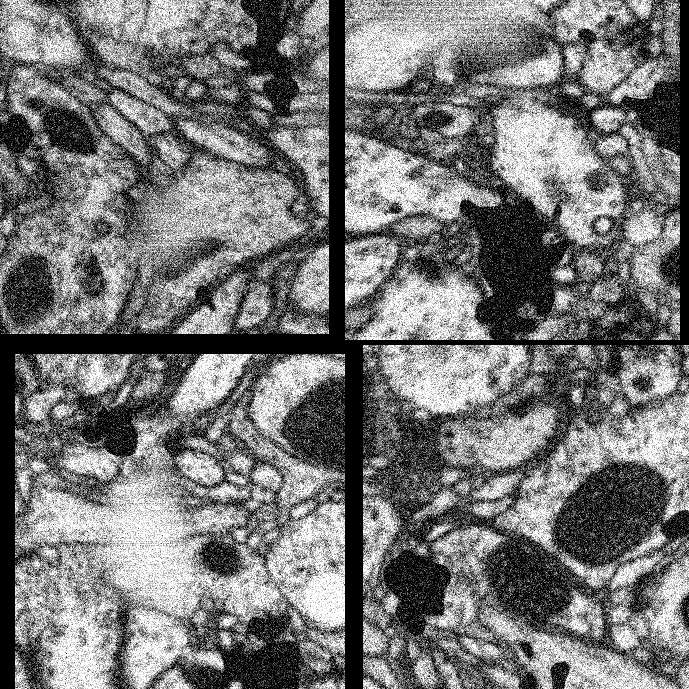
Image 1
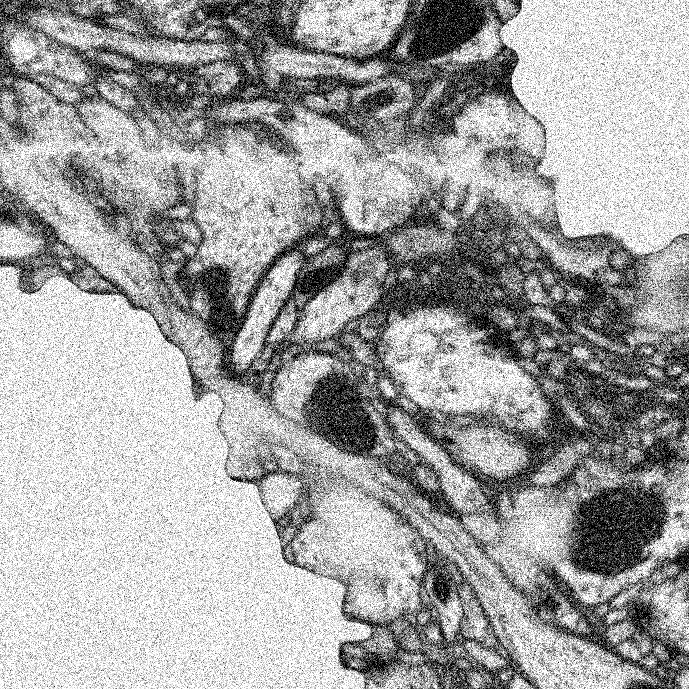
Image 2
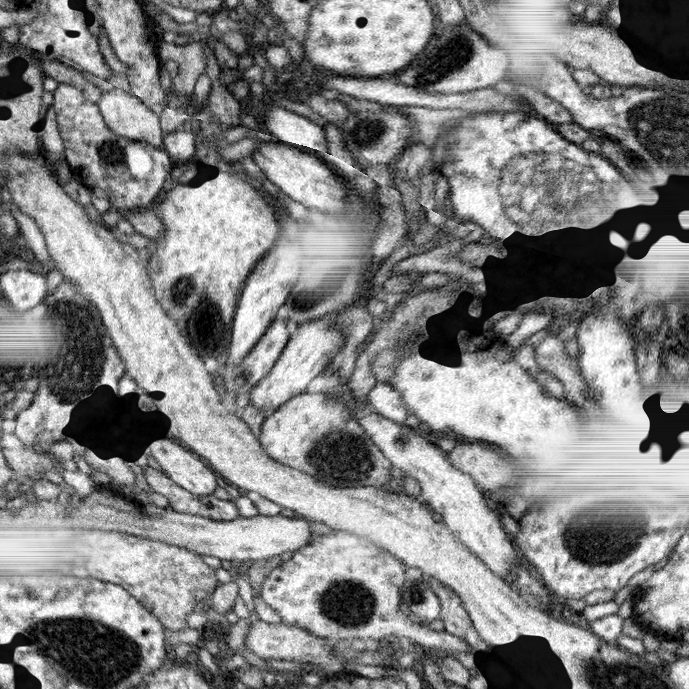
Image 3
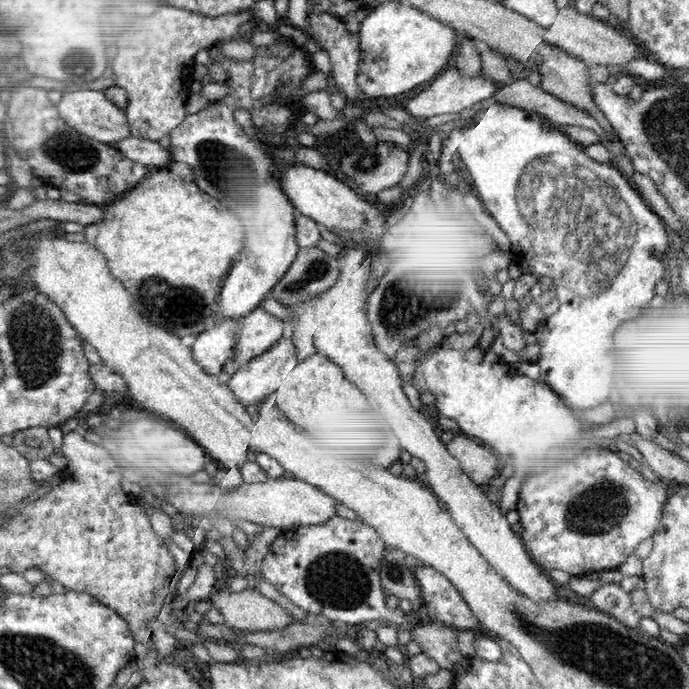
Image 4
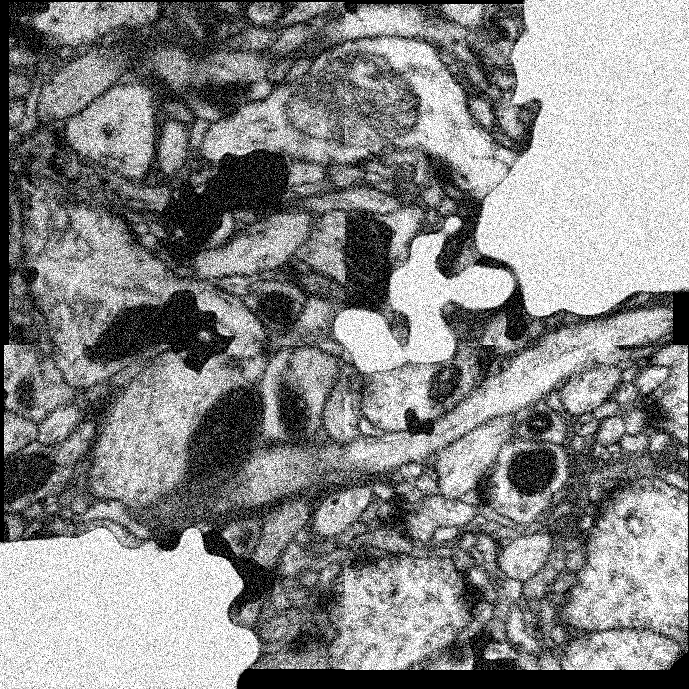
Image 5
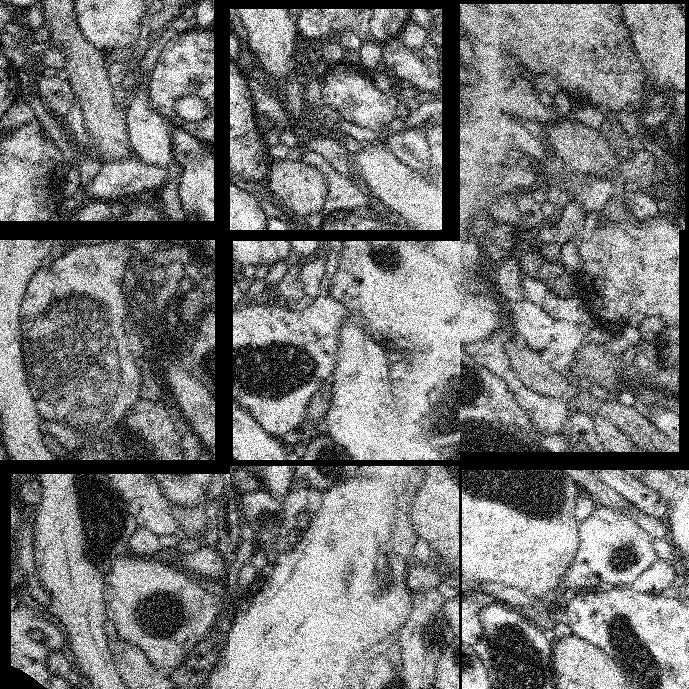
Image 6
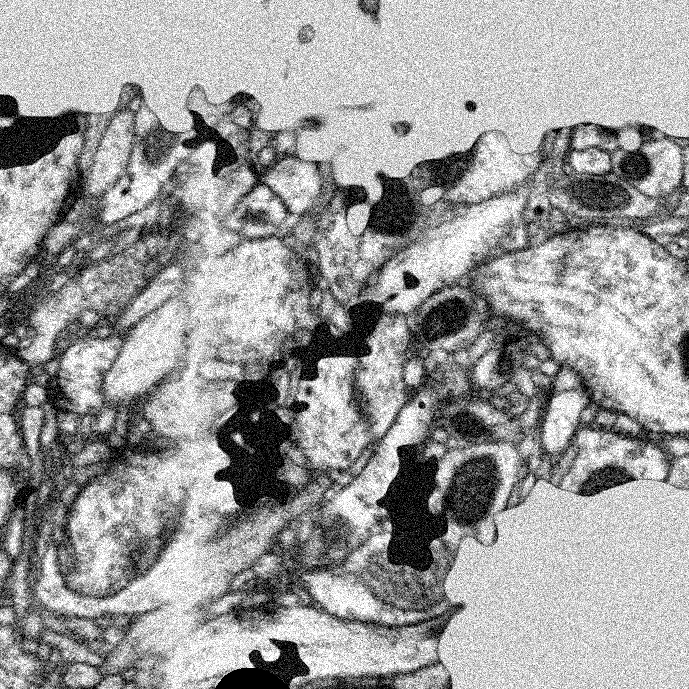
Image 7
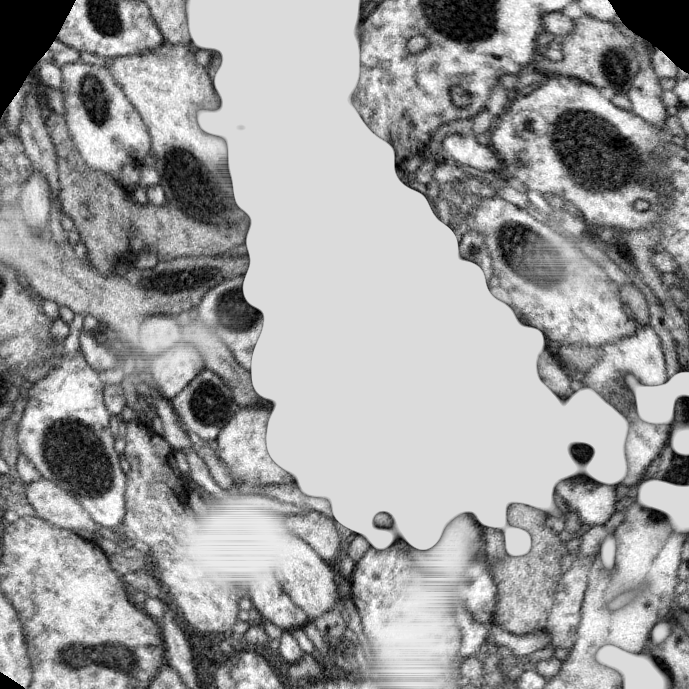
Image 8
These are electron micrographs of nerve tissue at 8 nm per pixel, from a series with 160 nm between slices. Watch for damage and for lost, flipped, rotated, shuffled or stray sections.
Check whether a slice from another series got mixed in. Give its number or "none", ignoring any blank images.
none

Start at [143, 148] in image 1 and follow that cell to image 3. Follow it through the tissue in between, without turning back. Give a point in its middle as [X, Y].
[121, 112]

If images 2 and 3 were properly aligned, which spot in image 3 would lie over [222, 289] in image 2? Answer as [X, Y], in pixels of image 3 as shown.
[203, 301]

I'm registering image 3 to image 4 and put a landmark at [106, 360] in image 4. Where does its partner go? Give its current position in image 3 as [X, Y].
[129, 377]

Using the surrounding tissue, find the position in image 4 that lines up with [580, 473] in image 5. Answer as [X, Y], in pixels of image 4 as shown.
[354, 626]

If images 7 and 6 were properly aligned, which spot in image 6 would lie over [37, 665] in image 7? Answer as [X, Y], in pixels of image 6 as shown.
[114, 0]

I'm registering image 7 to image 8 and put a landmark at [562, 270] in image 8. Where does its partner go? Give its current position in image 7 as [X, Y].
[479, 509]

